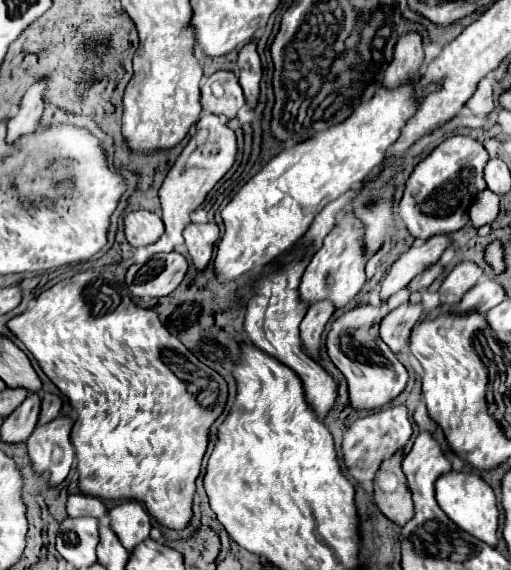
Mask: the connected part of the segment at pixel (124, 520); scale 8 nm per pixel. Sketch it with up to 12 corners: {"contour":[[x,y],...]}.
{"contour":[[139,502],[109,512],[127,550],[149,538],[151,518]]}

